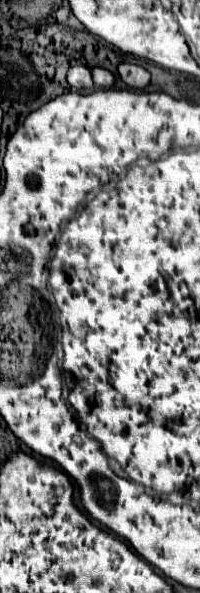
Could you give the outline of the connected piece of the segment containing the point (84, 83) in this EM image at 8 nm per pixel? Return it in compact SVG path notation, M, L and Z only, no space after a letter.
M72 66L68 70L68 78L66 80L76 90L92 90L94 88L90 68L86 68L86 66Z

